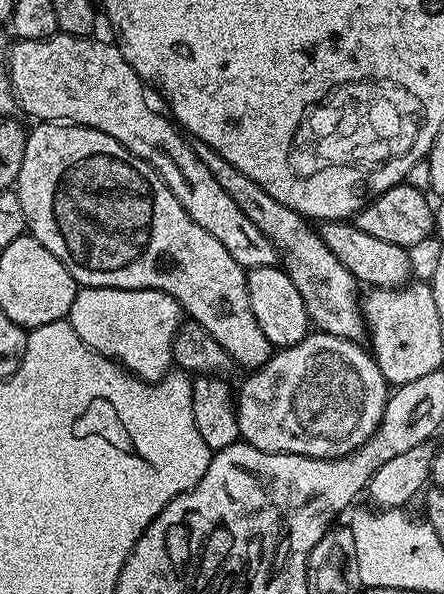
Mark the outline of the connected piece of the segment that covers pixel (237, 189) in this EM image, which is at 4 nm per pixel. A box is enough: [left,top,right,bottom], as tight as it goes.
[196,143,365,340]

